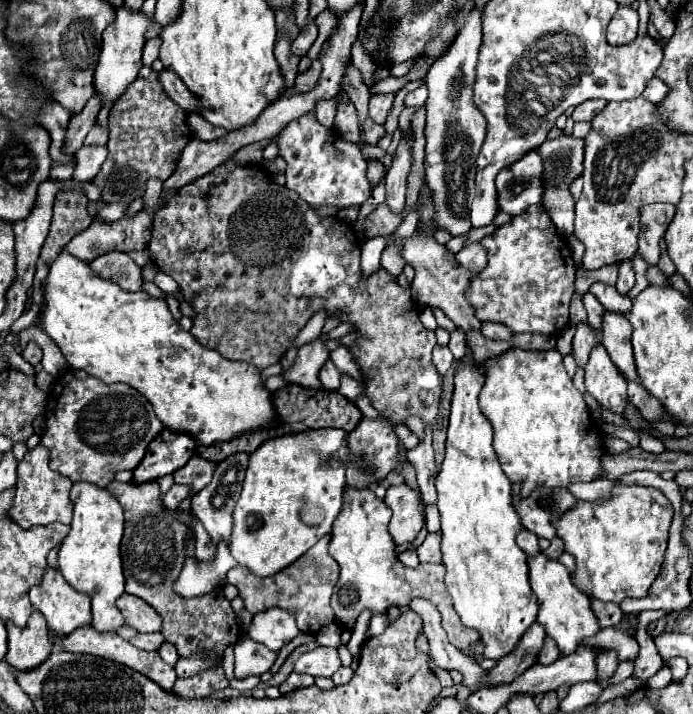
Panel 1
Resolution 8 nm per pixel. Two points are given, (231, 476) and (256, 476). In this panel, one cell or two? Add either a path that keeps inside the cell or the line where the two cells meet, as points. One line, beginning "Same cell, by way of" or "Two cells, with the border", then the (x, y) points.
Two cells, with the border (228, 544), (232, 537), (234, 523), (233, 513), (235, 507), (237, 506), (237, 501), (239, 501), (242, 484), (246, 475), (248, 460), (250, 456)

